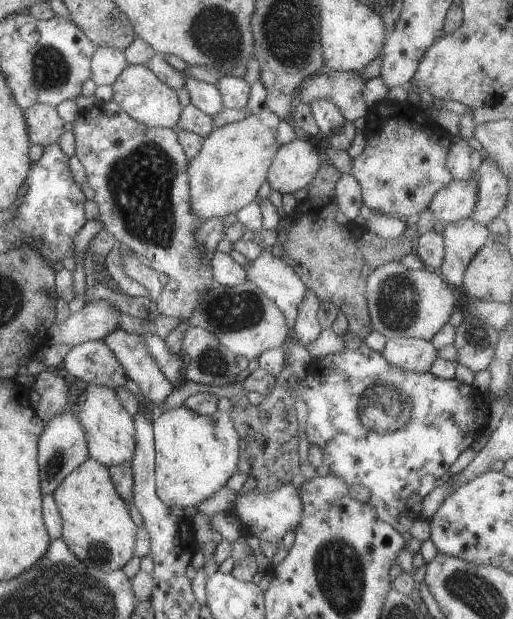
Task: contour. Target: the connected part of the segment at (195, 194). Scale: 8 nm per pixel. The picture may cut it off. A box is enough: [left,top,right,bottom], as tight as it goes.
[188,105,280,220]

